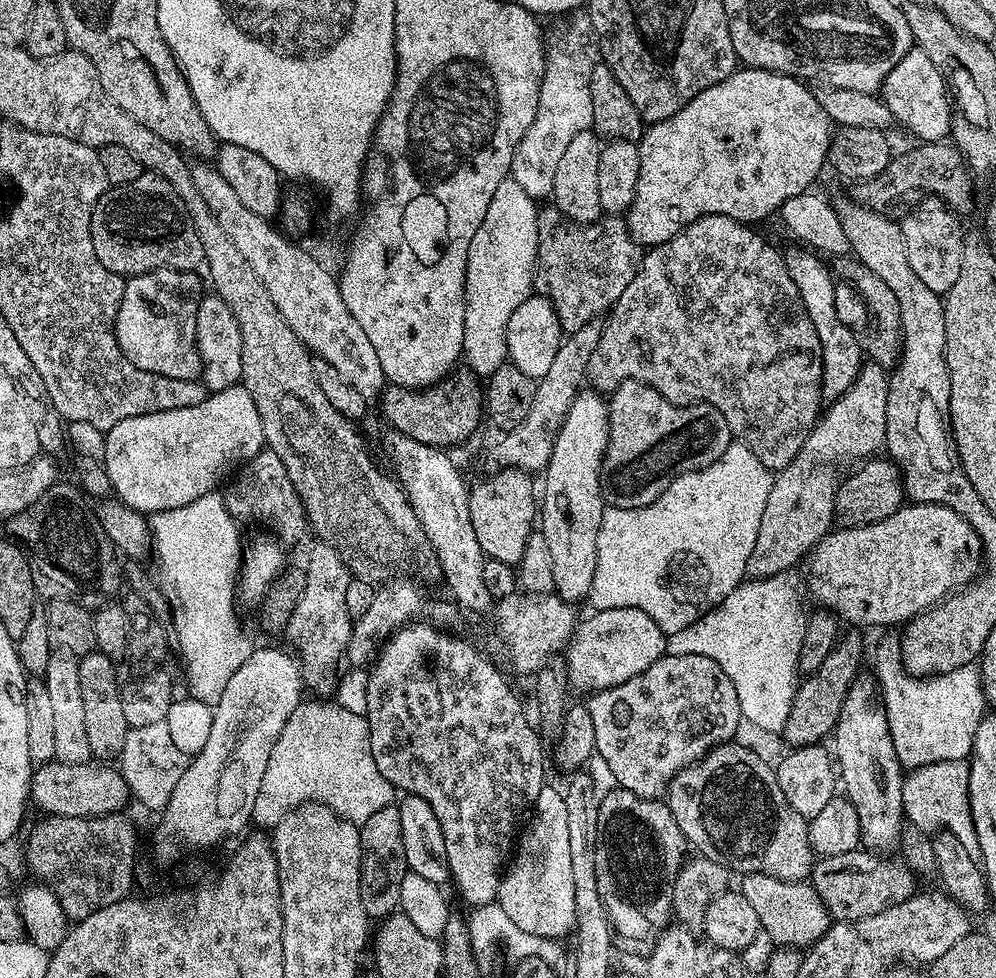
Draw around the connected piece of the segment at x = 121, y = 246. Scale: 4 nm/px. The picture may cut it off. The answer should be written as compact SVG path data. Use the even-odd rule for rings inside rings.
M145 174L134 178L134 182L129 184L109 187L94 206L92 234L98 262L102 262L106 270L125 278L153 272L159 268L196 272L204 264L202 238L198 238L198 230L194 222L184 211L184 204L170 186L170 182L155 174Z

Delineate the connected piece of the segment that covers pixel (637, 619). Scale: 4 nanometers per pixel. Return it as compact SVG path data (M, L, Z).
M602 608L591 613L579 621L576 626L576 632L568 642L566 655L568 659L568 682L573 689L581 688L584 694L591 694L609 688L618 686L646 670L646 666L654 666L660 656L666 652L666 634L650 618L650 614L642 614L642 610L637 608Z

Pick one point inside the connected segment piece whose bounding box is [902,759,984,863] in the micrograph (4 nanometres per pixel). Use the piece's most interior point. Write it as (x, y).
(936, 797)

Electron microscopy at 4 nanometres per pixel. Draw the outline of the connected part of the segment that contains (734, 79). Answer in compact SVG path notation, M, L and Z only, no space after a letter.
M741 67L722 82L714 86L704 88L702 94L695 96L678 114L670 118L658 121L657 124L648 124L644 129L643 136L638 141L640 150L640 169L638 170L638 186L634 190L634 202L626 213L628 232L637 244L641 246L655 246L674 238L686 226L690 226L698 218L703 216L729 216L735 220L741 220L744 224L752 226L755 220L764 220L768 215L779 213L780 208L790 198L809 191L812 184L820 176L820 171L826 168L828 158L828 147L834 135L834 123L826 114L826 111L819 105L816 92L805 81L796 79L793 76L785 76L778 72L769 72L766 69Z

